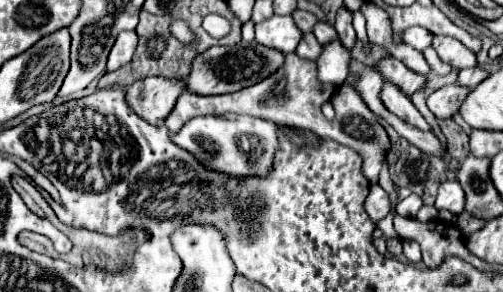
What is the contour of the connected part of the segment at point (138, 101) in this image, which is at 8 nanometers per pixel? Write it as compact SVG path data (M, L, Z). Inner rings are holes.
M145 78L129 86L127 104L129 108L147 120L149 124L161 124L173 110L177 98L185 90L185 80L177 78Z

